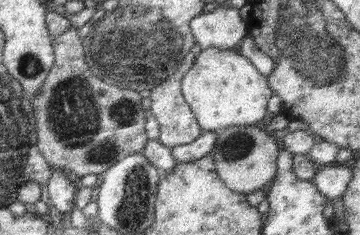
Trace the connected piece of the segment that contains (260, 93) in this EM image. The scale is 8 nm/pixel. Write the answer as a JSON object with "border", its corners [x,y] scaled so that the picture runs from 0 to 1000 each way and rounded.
{"border":[[[603,200],[561,209],[508,345],[511,417],[533,468],[547,468],[547,511],[564,557],[608,557],[658,528],[703,528],[742,485],[742,426],[753,417],[742,328],[719,311],[689,247],[661,213]]]}

